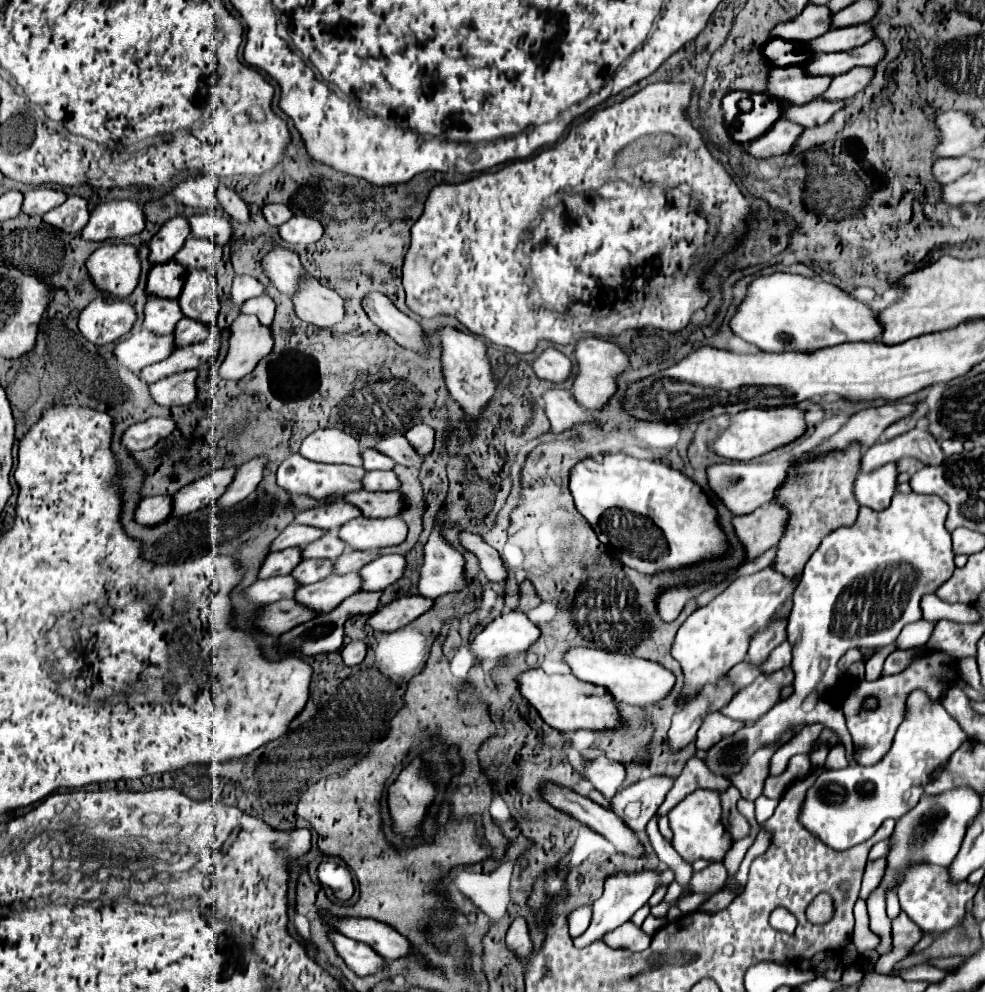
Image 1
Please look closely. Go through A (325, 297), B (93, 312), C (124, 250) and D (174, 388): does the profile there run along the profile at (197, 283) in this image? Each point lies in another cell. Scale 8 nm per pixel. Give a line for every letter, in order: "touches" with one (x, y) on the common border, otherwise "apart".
A: apart
B: apart
C: apart
D: apart

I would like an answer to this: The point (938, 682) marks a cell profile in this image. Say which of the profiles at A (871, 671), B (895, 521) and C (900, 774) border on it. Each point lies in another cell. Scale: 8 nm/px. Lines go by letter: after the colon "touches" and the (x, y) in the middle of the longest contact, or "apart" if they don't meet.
A: touches (873, 680)
B: touches (848, 731)
C: touches (897, 726)

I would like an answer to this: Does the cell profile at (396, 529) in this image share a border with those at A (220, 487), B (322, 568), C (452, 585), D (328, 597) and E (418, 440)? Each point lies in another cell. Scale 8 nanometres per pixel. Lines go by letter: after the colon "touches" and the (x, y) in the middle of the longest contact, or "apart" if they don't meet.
A: apart
B: apart
C: apart
D: apart
E: apart

